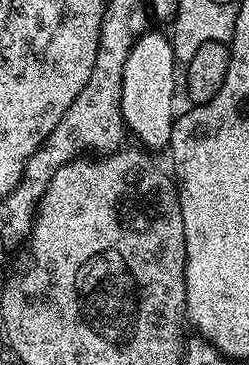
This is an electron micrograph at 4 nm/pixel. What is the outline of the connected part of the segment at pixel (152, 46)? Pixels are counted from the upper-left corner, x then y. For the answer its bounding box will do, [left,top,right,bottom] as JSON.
[119,31,177,151]

